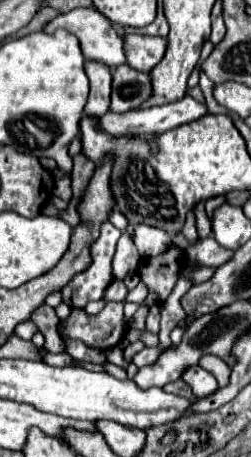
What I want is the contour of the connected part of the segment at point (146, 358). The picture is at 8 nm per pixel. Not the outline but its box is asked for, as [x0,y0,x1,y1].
[133,342,167,368]

